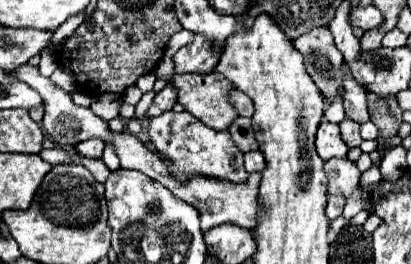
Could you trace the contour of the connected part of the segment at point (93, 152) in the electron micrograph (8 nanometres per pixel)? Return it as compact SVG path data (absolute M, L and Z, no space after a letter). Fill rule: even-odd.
M88 139L88 141L78 143L76 149L78 149L78 153L84 155L84 157L100 159L100 157L102 157L102 151L104 151L104 141L102 141L102 139Z

